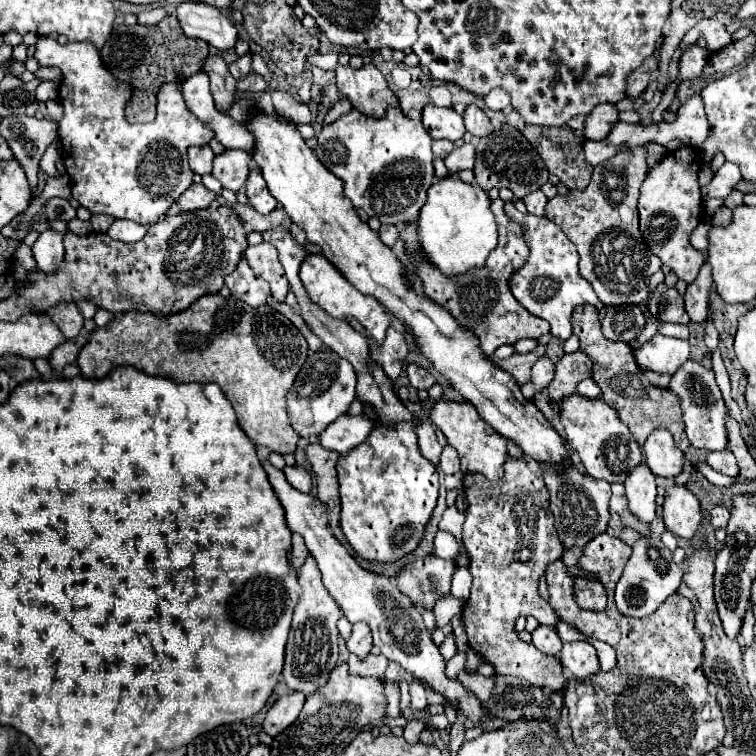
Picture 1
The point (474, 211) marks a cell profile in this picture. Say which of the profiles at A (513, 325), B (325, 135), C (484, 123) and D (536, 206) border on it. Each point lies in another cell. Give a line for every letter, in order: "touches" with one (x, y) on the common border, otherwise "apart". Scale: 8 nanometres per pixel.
A: touches (473, 269)
B: touches (425, 199)
C: apart
D: apart

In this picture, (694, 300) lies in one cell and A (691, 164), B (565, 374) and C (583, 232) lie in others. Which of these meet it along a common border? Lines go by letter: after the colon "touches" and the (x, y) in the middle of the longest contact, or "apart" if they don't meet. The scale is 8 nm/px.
A: touches (697, 275)
B: apart
C: apart

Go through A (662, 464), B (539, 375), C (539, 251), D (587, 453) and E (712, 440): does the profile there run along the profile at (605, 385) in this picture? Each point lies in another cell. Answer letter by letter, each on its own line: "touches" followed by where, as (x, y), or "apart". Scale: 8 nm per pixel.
A: touches (668, 433)
B: apart
C: touches (574, 310)
D: touches (621, 420)
E: touches (682, 416)

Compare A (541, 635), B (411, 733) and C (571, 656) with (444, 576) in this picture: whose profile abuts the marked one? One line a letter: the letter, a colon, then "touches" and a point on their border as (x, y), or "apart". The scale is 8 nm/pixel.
A: apart
B: apart
C: apart

